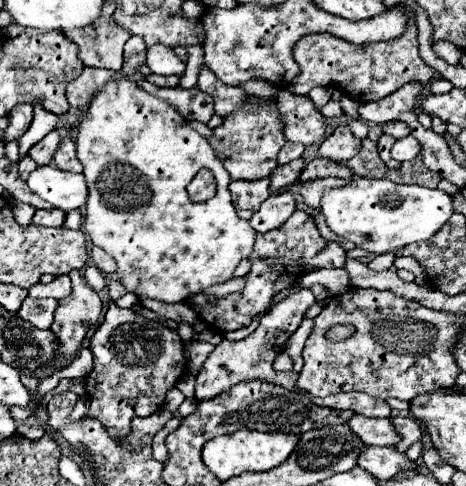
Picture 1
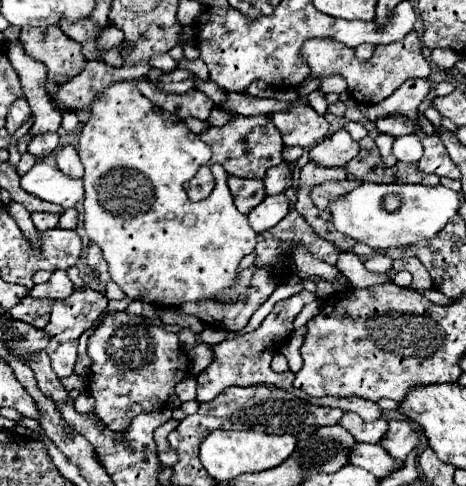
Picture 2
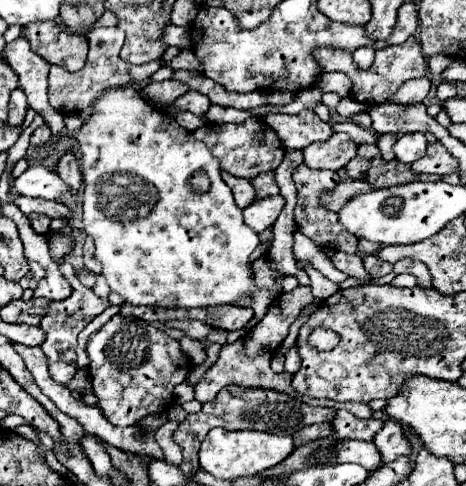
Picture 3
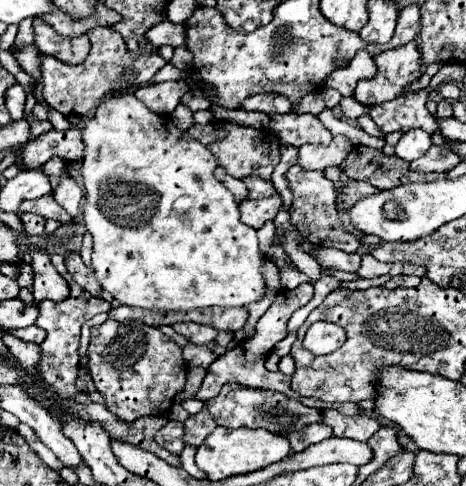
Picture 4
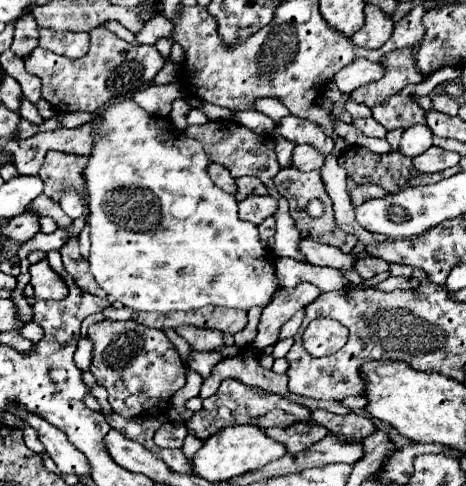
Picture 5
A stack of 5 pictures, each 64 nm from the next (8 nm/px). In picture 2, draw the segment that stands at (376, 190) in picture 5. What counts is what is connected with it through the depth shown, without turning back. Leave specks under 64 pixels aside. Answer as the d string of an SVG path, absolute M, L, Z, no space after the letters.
M340 180L340 182L326 182L320 184L312 190L312 200L320 210L328 212L328 204L336 198L336 196L346 196L348 192L352 192L354 188L358 188L362 182L360 180Z

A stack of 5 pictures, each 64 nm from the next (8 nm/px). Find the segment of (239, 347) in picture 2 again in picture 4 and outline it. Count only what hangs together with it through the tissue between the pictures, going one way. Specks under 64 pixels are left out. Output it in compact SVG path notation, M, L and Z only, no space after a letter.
M300 284L300 286L294 288L294 290L280 290L280 292L276 294L276 300L272 302L272 306L270 306L270 308L264 312L264 316L258 320L254 336L248 338L246 342L237 344L234 350L226 352L226 354L220 356L220 358L210 366L210 370L206 372L206 378L204 378L204 382L202 382L202 386L200 386L198 394L196 394L196 398L202 400L202 402L206 402L206 400L210 400L210 398L216 398L218 392L220 392L220 388L222 388L226 382L234 382L234 384L242 384L242 386L252 386L252 388L264 388L264 390L282 392L282 394L286 394L288 398L296 398L296 400L300 400L302 404L314 406L314 408L320 410L334 408L334 410L344 412L344 414L348 414L348 416L356 416L356 414L360 412L360 408L356 406L356 403L346 402L332 404L320 402L320 400L312 400L312 398L302 398L302 396L298 396L296 392L292 392L290 387L291 376L282 374L280 371L268 372L265 368L268 352L274 348L276 342L280 342L280 340L286 338L286 334L288 334L288 332L286 332L286 322L290 320L292 312L298 310L300 306L308 304L308 302L312 300L312 296L314 296L314 286L312 286L312 284Z

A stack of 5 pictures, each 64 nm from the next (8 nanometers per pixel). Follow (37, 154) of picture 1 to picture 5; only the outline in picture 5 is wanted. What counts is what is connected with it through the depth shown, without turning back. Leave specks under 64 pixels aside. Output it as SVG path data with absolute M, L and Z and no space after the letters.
M20 98L20 102L22 102L22 106L20 106L20 116L22 118L26 118L26 120L30 120L32 124L40 124L42 122L42 116L38 114L38 108L36 108L36 104L32 104L28 98Z

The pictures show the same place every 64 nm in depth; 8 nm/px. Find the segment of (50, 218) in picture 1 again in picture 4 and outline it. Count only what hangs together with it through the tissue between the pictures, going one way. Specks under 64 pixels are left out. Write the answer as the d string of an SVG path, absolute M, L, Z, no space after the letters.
M24 212L20 214L20 220L24 224L24 232L28 232L30 236L40 236L44 234L44 218L38 216L38 214L30 214L30 212Z

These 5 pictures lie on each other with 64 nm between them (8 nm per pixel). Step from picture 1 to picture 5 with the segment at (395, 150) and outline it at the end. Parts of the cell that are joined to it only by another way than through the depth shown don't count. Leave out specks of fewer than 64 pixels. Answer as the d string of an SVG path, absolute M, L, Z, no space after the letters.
M414 124L412 128L404 130L402 140L400 140L400 152L414 158L432 146L432 138L434 134L426 124Z

